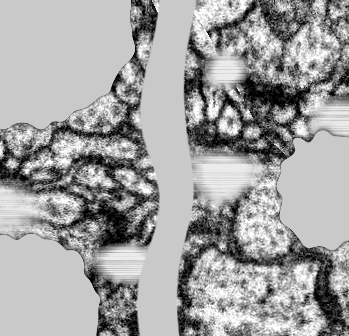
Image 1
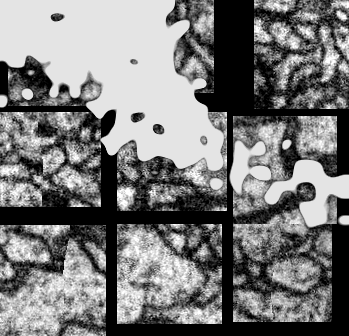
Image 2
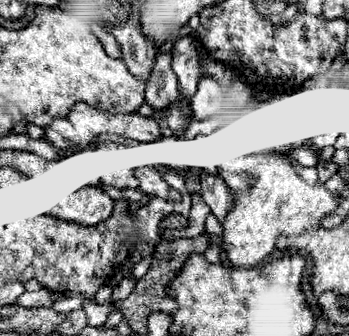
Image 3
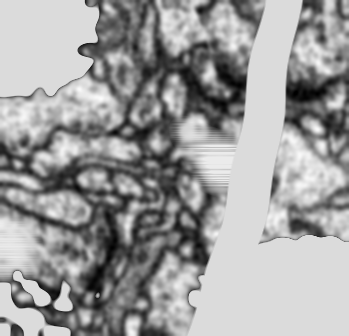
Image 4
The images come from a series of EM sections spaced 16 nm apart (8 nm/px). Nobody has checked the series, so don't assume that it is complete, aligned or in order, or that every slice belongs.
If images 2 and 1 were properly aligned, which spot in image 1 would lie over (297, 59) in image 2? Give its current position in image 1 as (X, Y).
(150, 206)

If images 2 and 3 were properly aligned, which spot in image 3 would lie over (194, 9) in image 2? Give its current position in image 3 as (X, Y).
(206, 22)

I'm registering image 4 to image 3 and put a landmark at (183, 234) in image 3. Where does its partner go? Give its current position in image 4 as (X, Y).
(156, 230)

